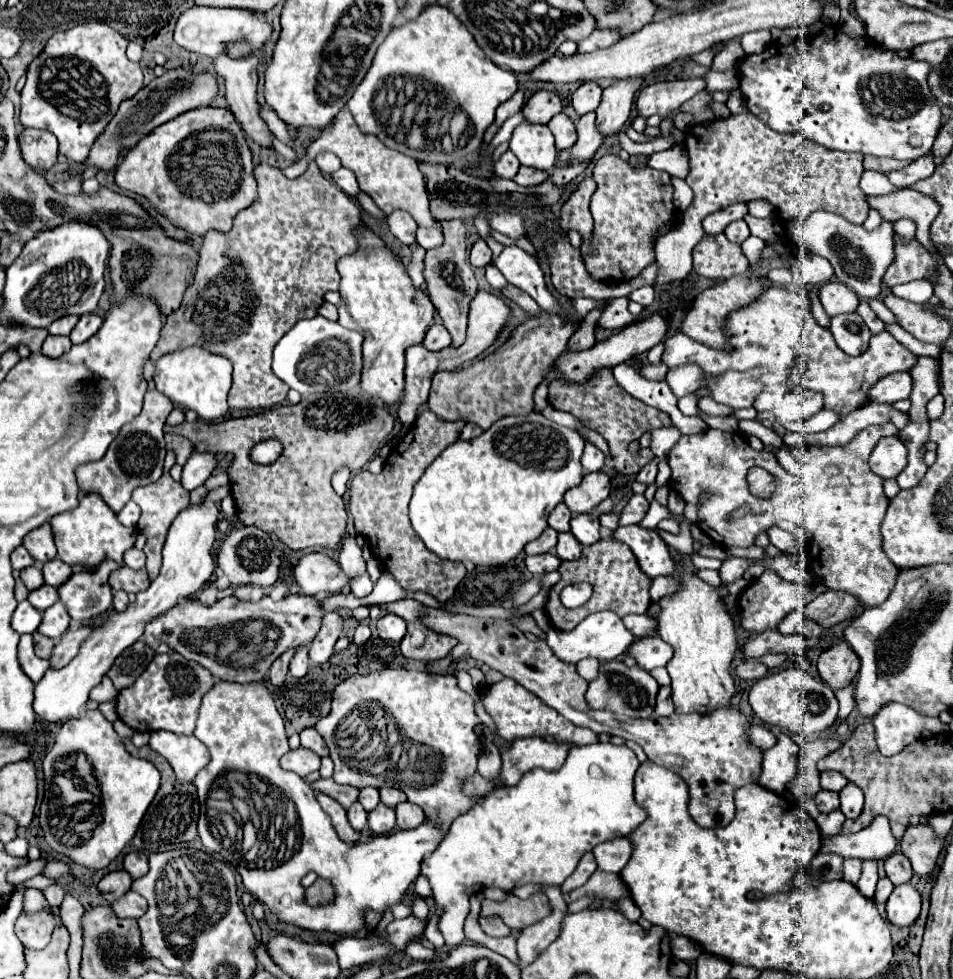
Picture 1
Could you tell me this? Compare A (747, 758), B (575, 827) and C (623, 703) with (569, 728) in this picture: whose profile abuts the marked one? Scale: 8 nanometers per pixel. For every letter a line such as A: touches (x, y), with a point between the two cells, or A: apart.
A: touches (551, 707)
B: touches (587, 744)
C: apart

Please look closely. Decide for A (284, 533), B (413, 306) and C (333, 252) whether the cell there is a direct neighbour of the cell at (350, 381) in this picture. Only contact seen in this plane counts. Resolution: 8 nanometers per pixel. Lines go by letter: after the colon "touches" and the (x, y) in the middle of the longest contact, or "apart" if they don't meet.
A: touches (324, 392)
B: touches (361, 345)
C: touches (277, 343)

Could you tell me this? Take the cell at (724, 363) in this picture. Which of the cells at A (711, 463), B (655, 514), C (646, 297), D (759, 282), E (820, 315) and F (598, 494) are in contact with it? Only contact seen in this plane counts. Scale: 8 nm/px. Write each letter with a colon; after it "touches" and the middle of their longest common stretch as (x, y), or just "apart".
A: apart
B: apart
C: apart
D: touches (724, 327)
E: touches (813, 315)
F: apart

